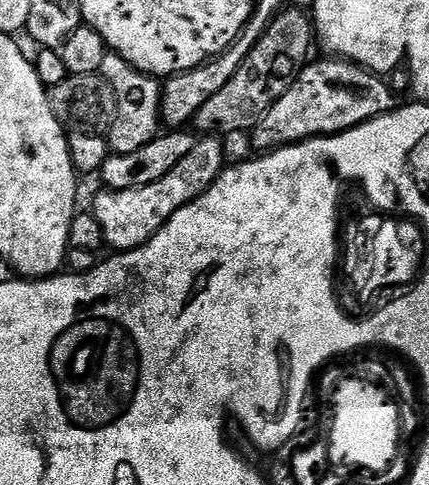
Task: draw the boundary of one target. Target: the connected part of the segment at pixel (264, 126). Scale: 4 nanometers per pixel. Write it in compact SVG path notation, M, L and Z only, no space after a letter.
M323 56L323 59L308 62L306 68L293 80L289 92L269 108L269 112L255 125L250 135L251 142L256 146L256 151L270 152L280 150L286 146L292 146L298 142L307 142L310 138L329 138L332 134L343 134L346 130L352 130L363 122L379 118L390 110L396 109L395 94L386 86L384 79L378 74L359 66L356 62L348 62L345 58Z

